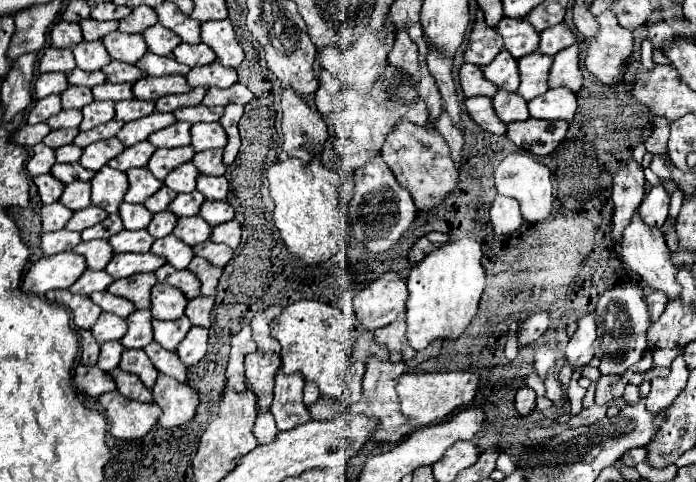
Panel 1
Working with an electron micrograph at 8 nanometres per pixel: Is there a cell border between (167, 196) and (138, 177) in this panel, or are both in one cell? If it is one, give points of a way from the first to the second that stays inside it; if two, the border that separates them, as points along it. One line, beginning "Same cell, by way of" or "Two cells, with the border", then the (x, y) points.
Two cells, with the border (143, 204), (150, 196), (152, 196), (152, 194), (158, 192), (158, 190), (160, 190), (160, 188), (162, 188), (163, 185)

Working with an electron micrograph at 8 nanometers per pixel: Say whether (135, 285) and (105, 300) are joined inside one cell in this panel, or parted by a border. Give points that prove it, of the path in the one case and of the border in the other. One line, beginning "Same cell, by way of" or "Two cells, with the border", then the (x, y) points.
Two cells, with the border (108, 291), (114, 294), (114, 296), (121, 296), (122, 298), (127, 298), (128, 300), (130, 300), (130, 302), (133, 302), (136, 305), (137, 309)

